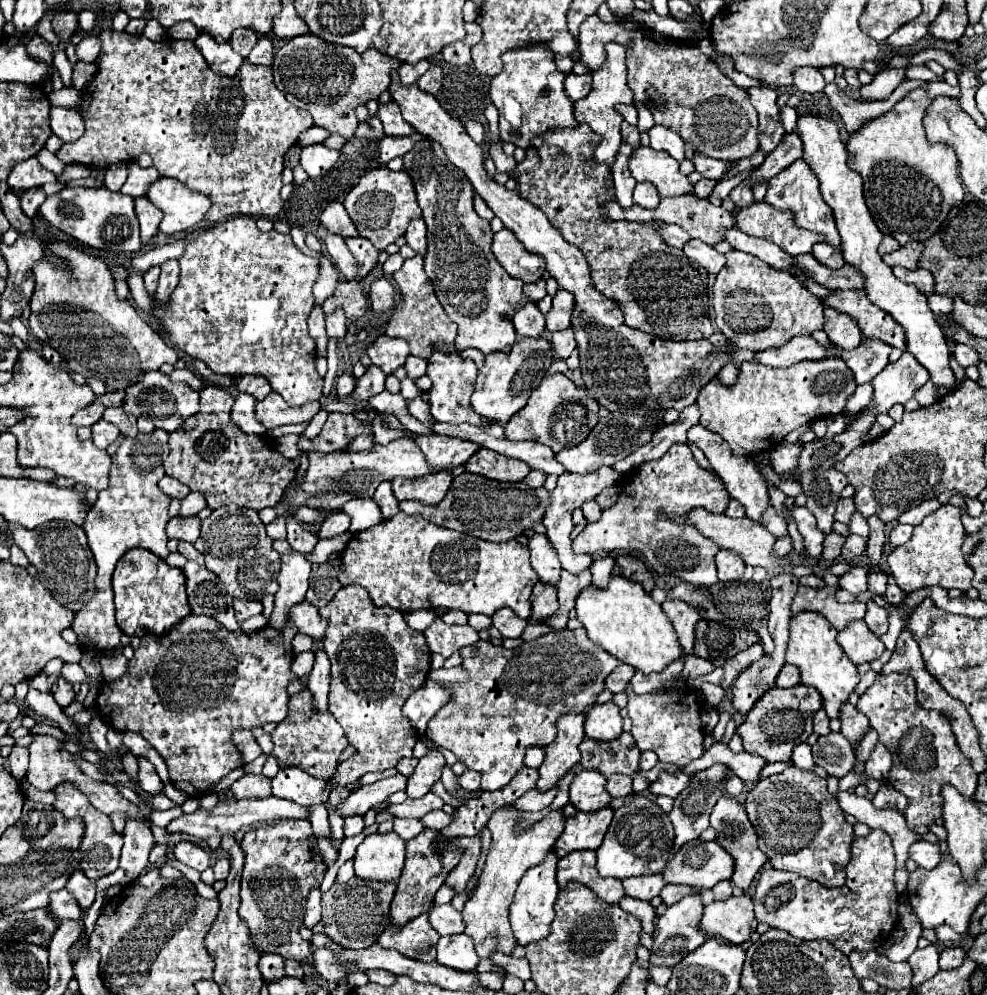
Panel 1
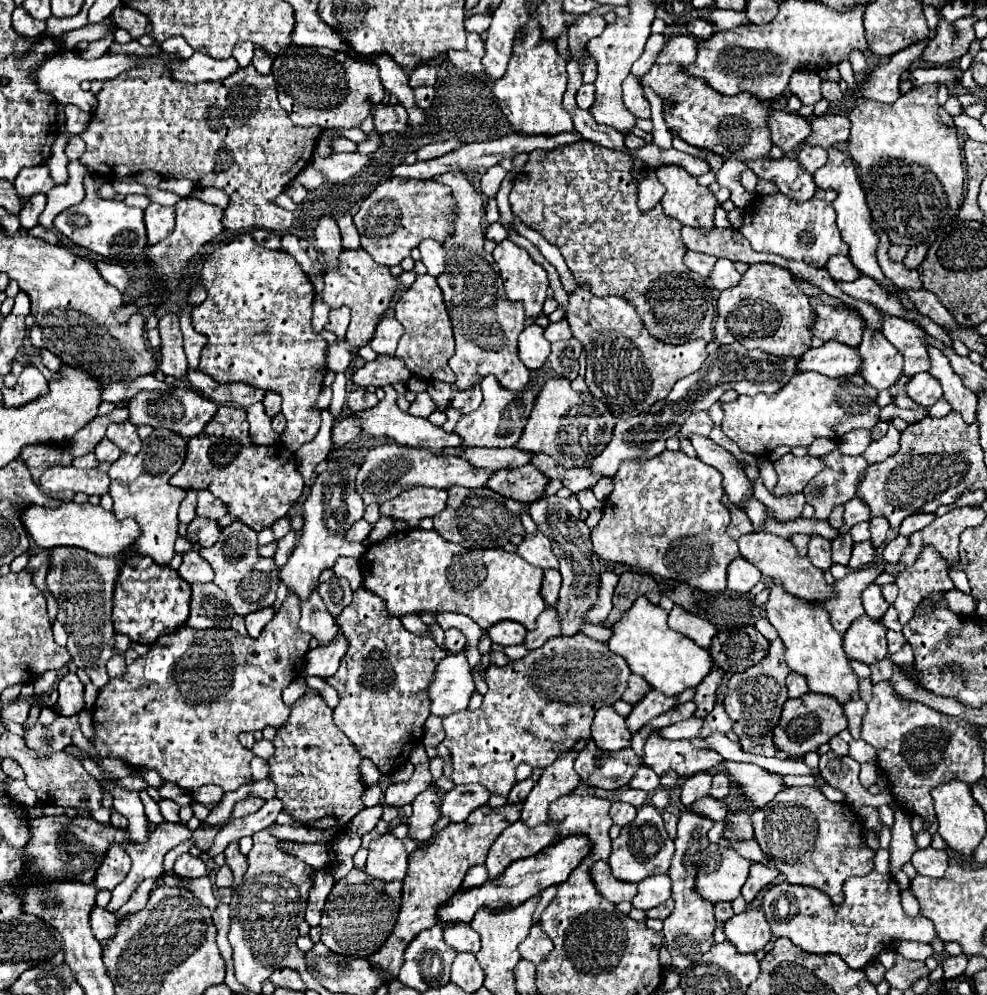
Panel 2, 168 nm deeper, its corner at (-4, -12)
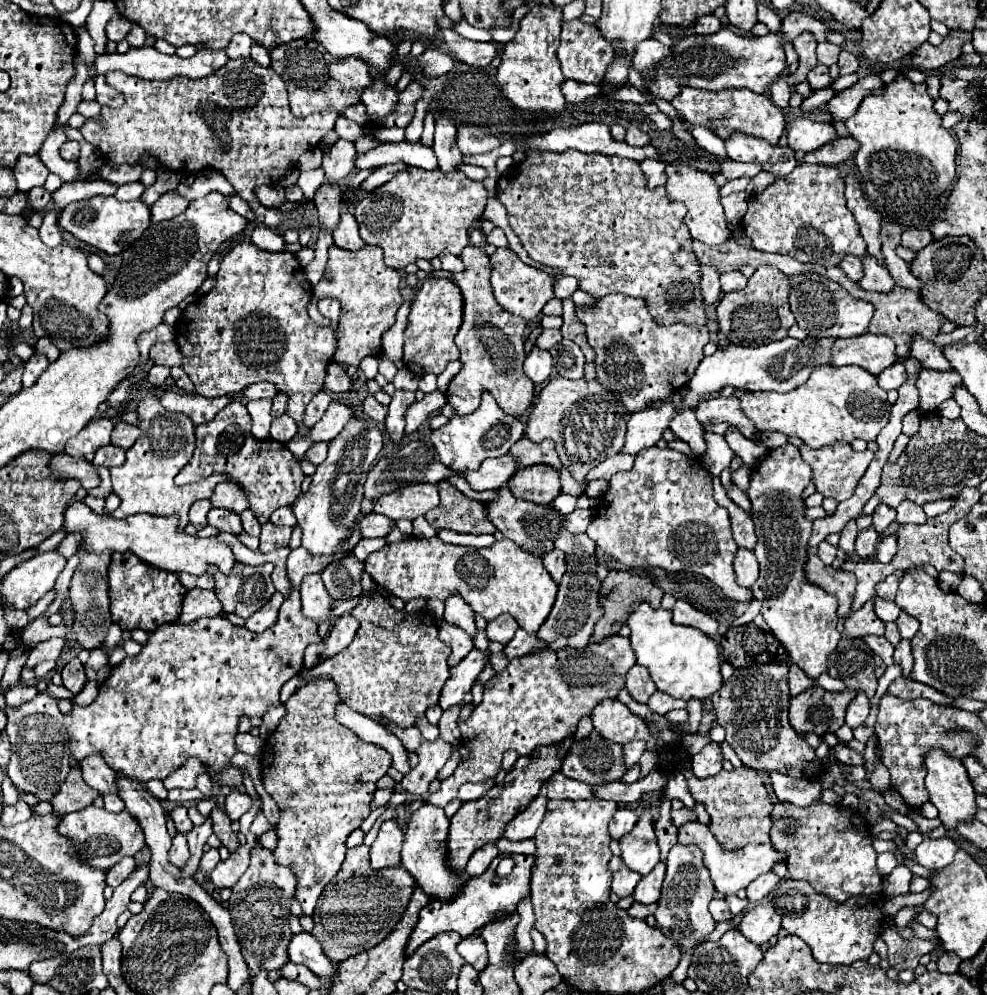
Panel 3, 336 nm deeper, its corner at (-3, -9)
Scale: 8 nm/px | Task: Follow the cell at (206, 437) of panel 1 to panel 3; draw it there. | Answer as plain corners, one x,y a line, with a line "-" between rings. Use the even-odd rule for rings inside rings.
234,399
224,407
210,423
196,427
196,449
186,467
174,477
176,485
194,483
206,479
214,473
224,473
226,479
238,481
240,489
246,493
250,509
254,511
260,525
264,525
272,511
278,507
290,507
298,495
304,481
298,459
288,451
284,443
264,439
256,441
250,433
250,417
242,401

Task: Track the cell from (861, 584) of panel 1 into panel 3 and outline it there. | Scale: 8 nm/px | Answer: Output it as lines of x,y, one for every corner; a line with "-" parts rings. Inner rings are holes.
874,597
874,611
882,621
896,621
900,615
900,607
894,601
886,601
880,597

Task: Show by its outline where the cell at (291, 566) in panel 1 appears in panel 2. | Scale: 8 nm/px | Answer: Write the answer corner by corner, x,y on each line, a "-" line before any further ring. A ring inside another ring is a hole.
351,458
329,460
329,468
315,478
311,492
309,492
307,500
303,502
303,508
301,508
303,530
301,530
299,542
297,542
297,548
293,550
289,562
281,568
281,580
285,582
287,588
295,590
301,600
311,594
311,588
315,586
319,574
327,568
333,568
337,558
341,558
341,556
359,558
367,550
363,544
345,540
347,528
353,522
361,520
363,512
365,512
365,504
363,504
361,496
357,496
357,490
355,490
355,476
359,472
359,466
361,464
355,464
355,460
351,460
-
343,462
353,462
353,464
343,464
-
335,476
343,476
343,482
337,482

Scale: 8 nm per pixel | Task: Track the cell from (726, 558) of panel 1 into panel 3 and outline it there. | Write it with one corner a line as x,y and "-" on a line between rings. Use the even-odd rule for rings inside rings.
738,549
734,559
734,571
736,571
736,583
750,589
758,579
756,555
748,549

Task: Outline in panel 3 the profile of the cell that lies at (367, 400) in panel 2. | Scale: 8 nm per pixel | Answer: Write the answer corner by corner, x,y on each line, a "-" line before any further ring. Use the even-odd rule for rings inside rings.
366,395
366,399
362,401
362,413
368,415
370,419
378,421
378,423
384,423
384,417
386,417
388,409
386,409
384,405
380,405
380,403
374,399
374,395

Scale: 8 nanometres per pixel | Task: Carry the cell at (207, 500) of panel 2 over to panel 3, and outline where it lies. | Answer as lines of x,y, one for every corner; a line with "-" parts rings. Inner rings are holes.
230,481
218,483
210,495
210,503
212,507
220,507
220,509
228,509
232,513
242,513
244,509
248,509
248,501
244,501
244,493
240,493
238,485
232,485

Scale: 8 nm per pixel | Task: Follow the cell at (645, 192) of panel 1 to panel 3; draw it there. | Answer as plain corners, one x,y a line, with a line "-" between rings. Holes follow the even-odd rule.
646,159
640,163
644,175
646,175
646,187
648,189
656,189
662,187
666,183
666,173
664,173
664,163
656,161
656,159

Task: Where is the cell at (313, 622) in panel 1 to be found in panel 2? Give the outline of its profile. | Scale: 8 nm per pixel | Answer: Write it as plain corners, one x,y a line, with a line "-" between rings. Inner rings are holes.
325,570
319,576
319,580
317,580
313,592
309,594
309,598
301,602
301,620
299,620
299,626
305,632
309,632
313,638
317,638
321,644
327,644
327,642
333,642
333,640
339,638
339,626
337,626
335,618
329,614
329,610
325,608
321,596
317,592
317,586
321,582
329,580
331,576
333,576
333,572

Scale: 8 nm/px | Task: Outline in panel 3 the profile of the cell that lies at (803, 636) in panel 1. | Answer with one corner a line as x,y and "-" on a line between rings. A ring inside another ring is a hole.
788,443
772,449
764,463
752,469
748,497
752,501
752,521
758,535
754,553
760,563
760,577
752,585
752,593
762,603
762,615
774,637
786,649
790,661
806,671
808,677
818,679
818,675
828,671
830,655
836,651
842,633
838,627
836,597
804,579
812,521
802,515
804,503
800,495
810,479
810,465
800,457
800,451

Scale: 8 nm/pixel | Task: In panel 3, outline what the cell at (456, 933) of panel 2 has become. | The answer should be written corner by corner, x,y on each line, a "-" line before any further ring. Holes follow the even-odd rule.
476,935
464,937
456,949
458,949
458,953
464,957
464,961
468,961
476,971
484,969
484,965
488,963
486,945
484,945
484,941
482,941
480,937
476,937

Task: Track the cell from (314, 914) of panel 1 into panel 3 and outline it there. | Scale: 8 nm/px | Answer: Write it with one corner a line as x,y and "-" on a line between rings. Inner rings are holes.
318,679
304,683
284,703
286,715
282,717
276,731
268,737
262,751
262,783
280,807
280,821
276,825
278,847
274,849
274,857
278,863
288,865
296,873
296,899
300,901
304,915
310,917
314,915
316,901
324,887
340,871
346,853
346,837
370,815
370,801
376,791
376,781
384,777
392,765
392,757
380,745
358,739
354,731
334,719
334,707
340,701
342,699
336,693
336,685
332,685
332,681

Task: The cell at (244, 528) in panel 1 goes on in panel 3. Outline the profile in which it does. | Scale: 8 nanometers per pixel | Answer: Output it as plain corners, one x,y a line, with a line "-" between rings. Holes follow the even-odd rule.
238,563
230,571
230,575
220,573
216,567
210,573
216,579
216,595
224,603
226,613
236,613
244,619
254,615
266,601
274,595
274,585
270,579
274,565
266,563
260,567

